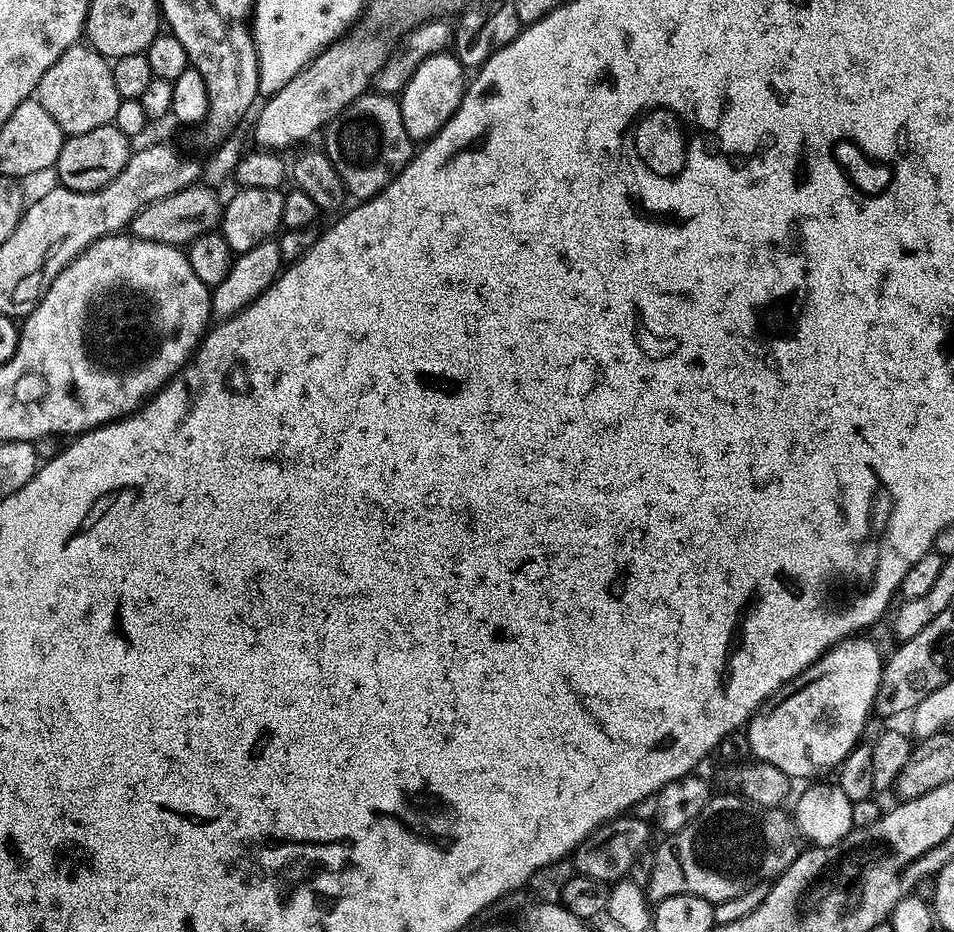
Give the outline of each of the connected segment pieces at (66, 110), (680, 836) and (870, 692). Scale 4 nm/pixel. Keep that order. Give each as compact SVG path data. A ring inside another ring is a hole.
M77 42L73 48L67 48L58 62L54 62L54 66L50 66L46 74L42 74L34 98L50 114L57 129L65 137L86 134L86 130L98 130L98 126L113 123L121 101L118 90L114 87L109 57L84 42Z
M713 795L692 825L665 835L664 841L654 848L656 860L646 887L649 901L659 902L672 895L696 895L713 905L721 904L730 898L738 898L738 894L746 894L746 890L758 883L771 881L796 861L802 844L796 841L798 829L793 817L789 813L787 816L783 807L760 807L739 795L731 795Z
M853 634L845 639L839 640L832 648L827 648L813 664L806 670L802 670L802 674L795 676L789 684L784 685L783 688L779 688L773 696L769 696L757 712L752 715L751 720L746 725L746 731L748 734L748 746L751 755L755 757L757 761L764 761L769 763L770 766L776 766L778 770L782 771L786 776L791 778L797 778L797 776L814 776L810 778L816 778L819 772L824 772L827 768L835 769L841 765L848 756L852 754L853 748L857 744L861 743L862 737L860 736L864 732L864 723L868 720L869 716L873 713L873 704L875 702L875 696L878 694L879 682L882 678L885 661L880 658L880 652L876 649L876 644L872 640L863 640L863 635Z

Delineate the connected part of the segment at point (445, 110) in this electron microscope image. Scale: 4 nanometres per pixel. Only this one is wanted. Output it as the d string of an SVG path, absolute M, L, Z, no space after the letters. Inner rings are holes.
M452 54L431 56L422 66L418 66L418 70L398 96L402 122L413 142L431 140L437 132L443 130L444 124L459 110L466 91L464 75L466 75L465 69Z

